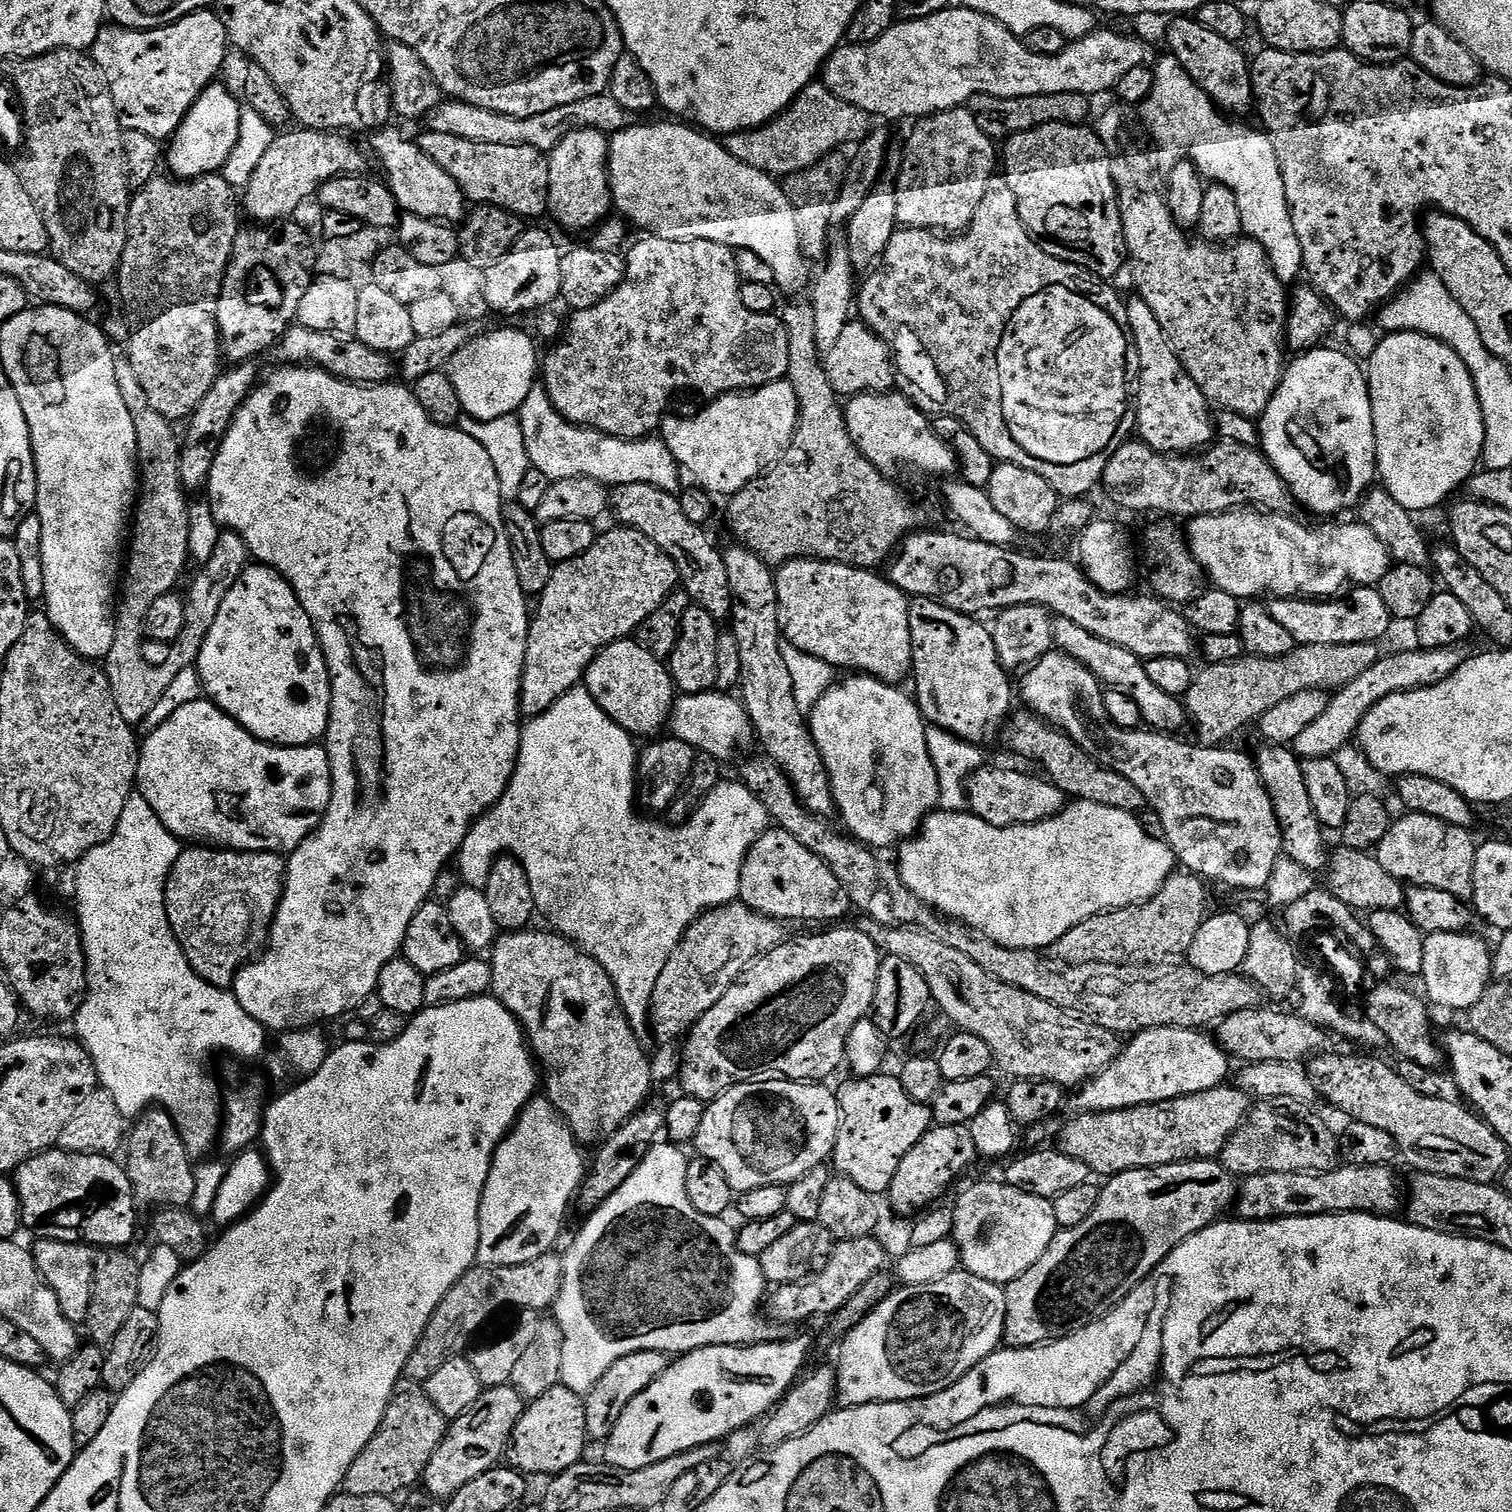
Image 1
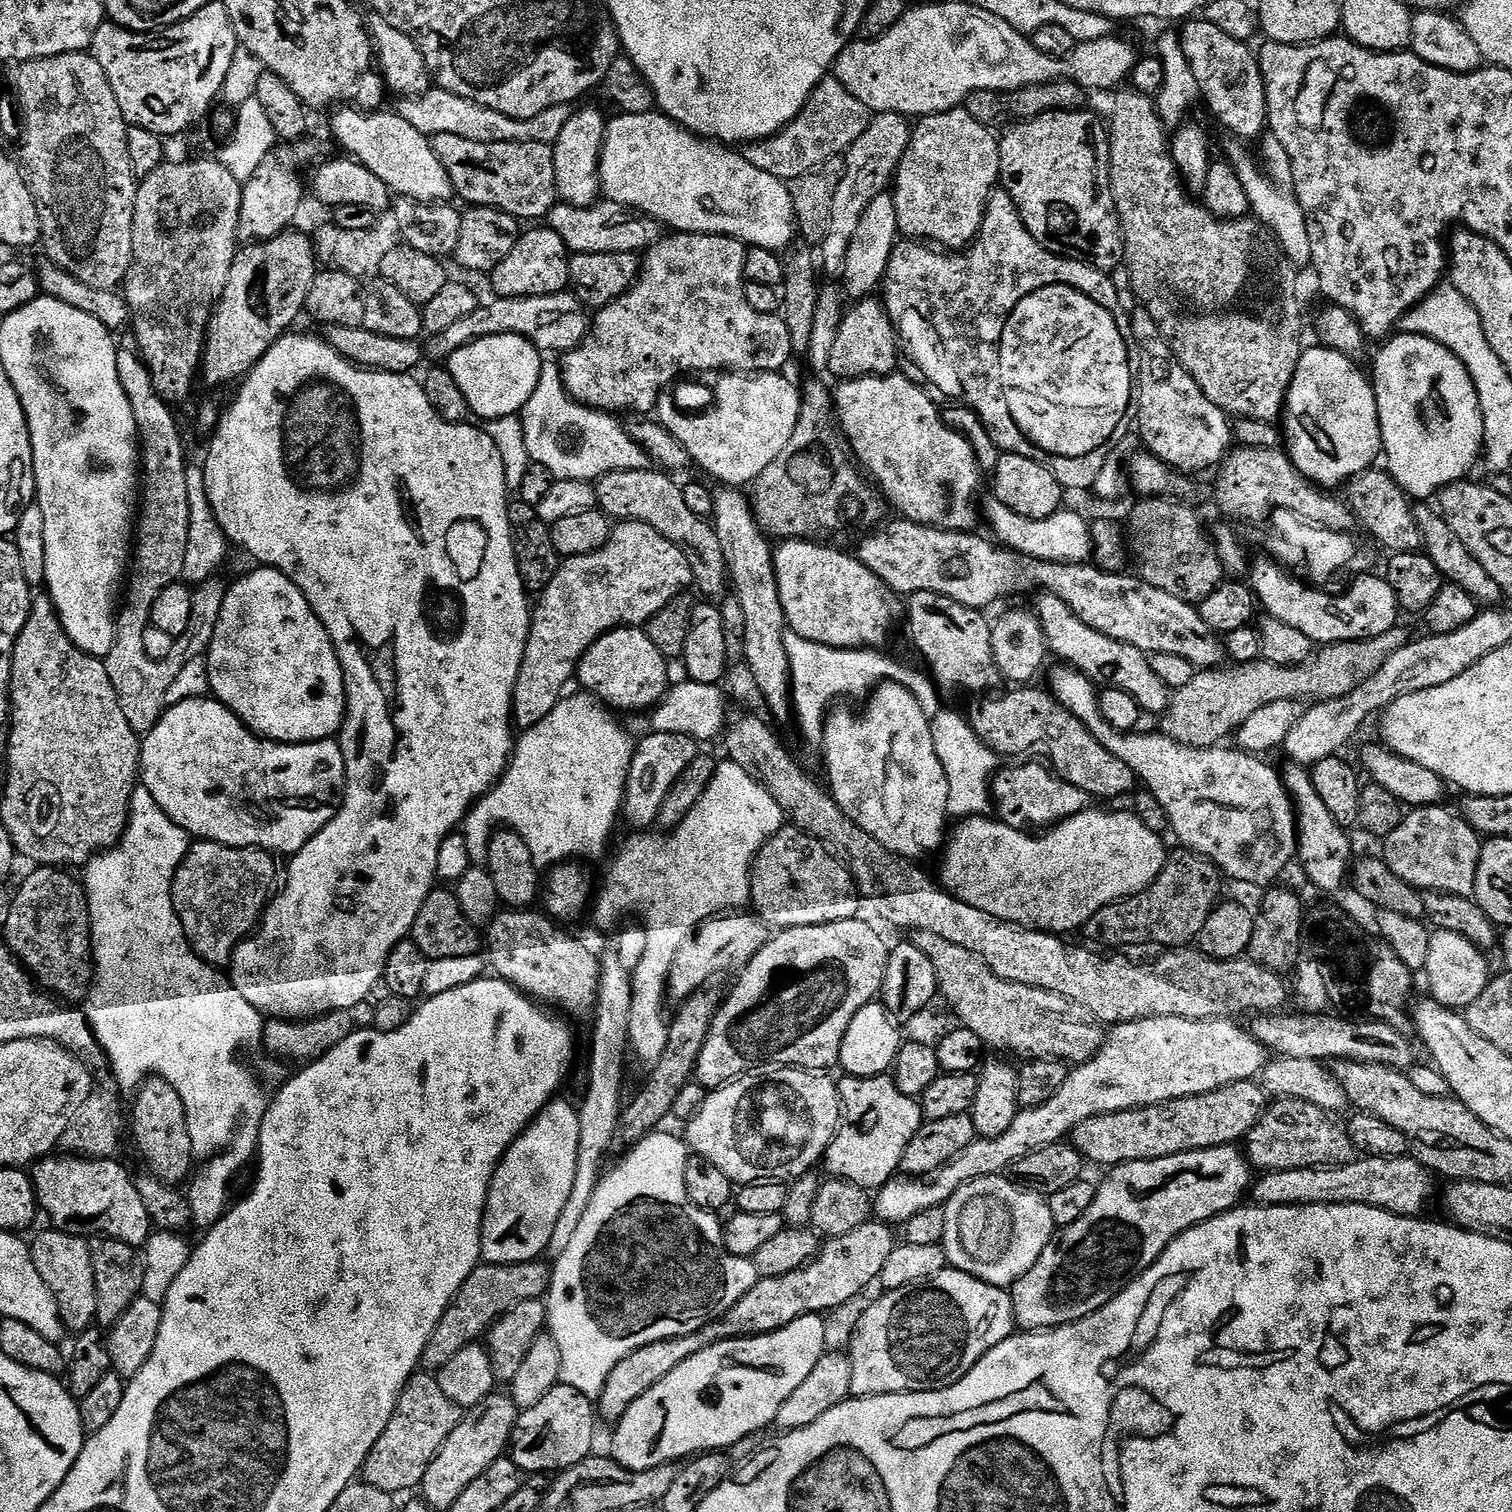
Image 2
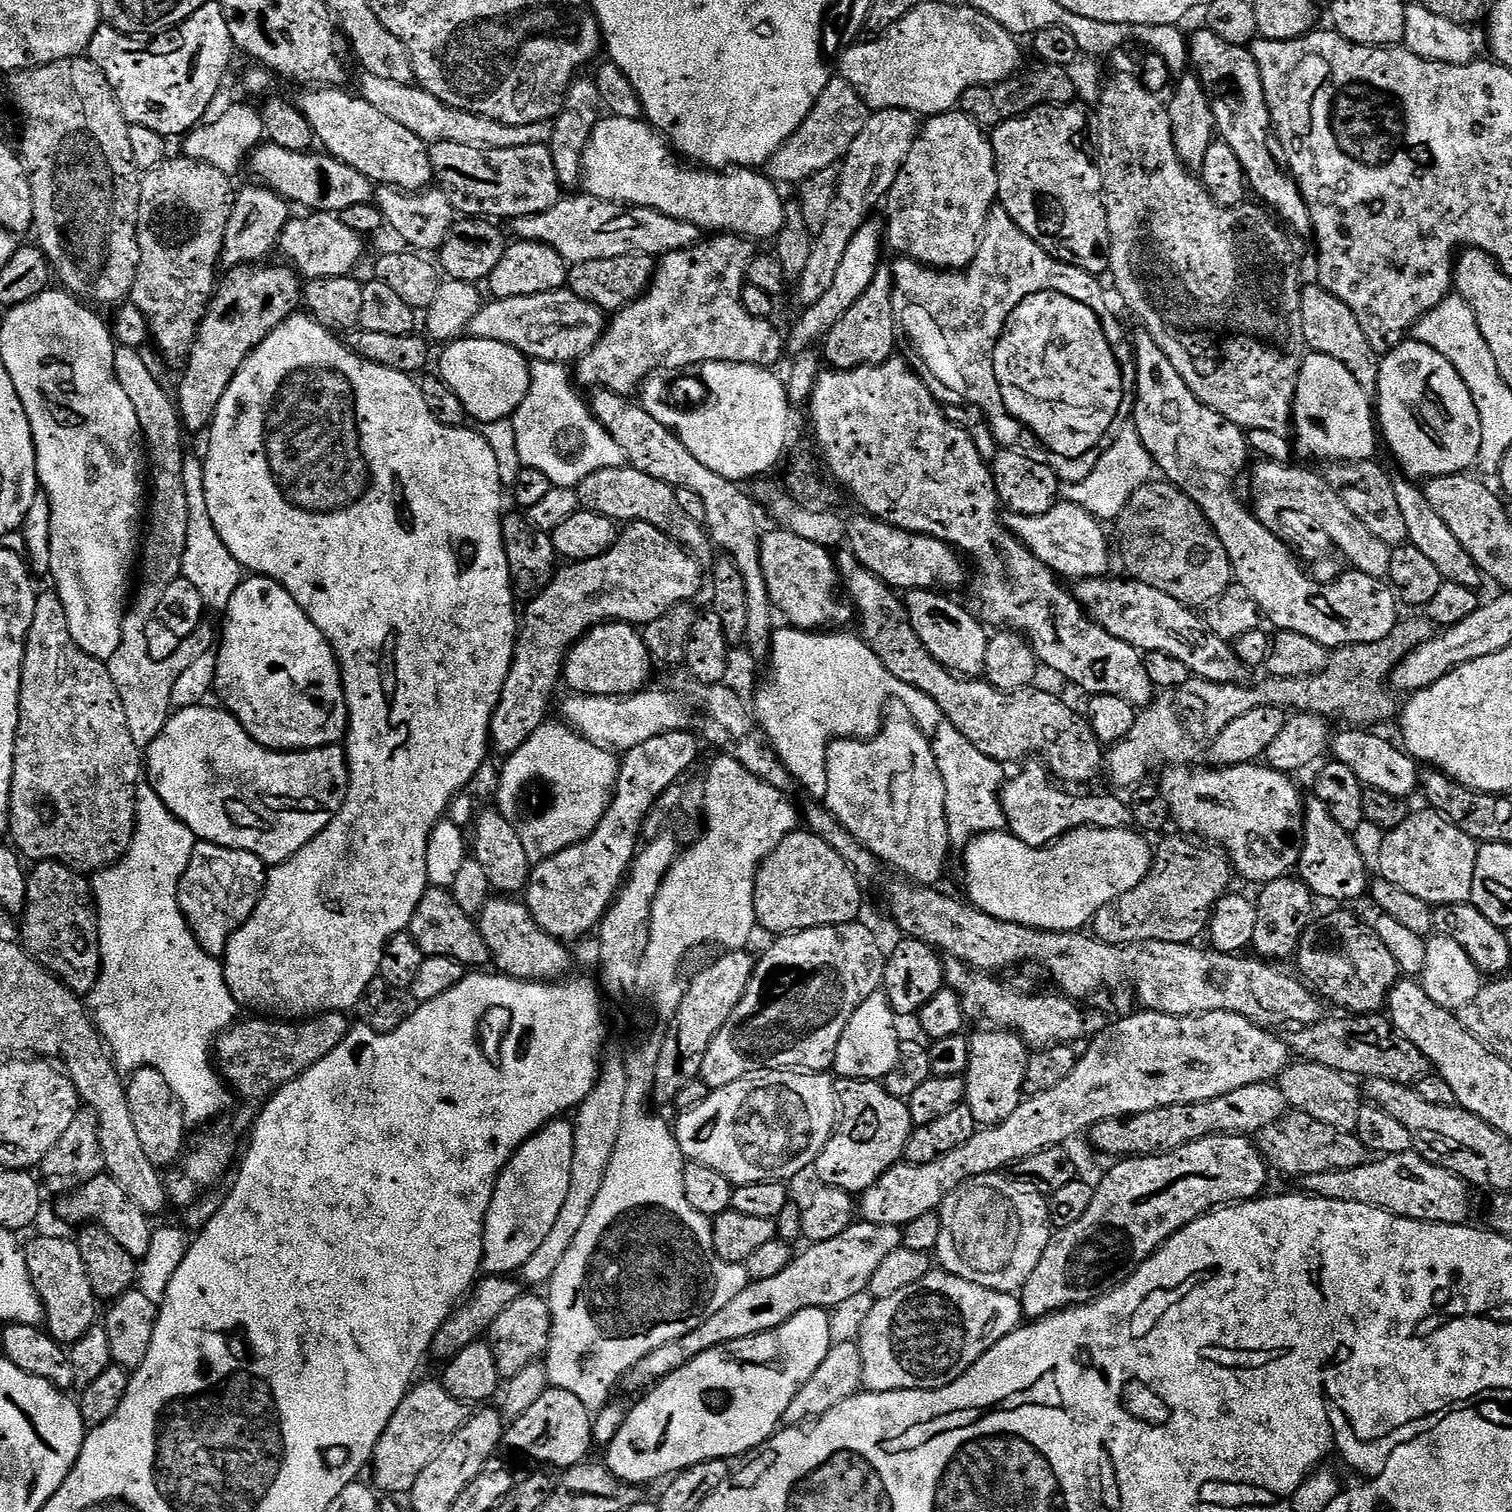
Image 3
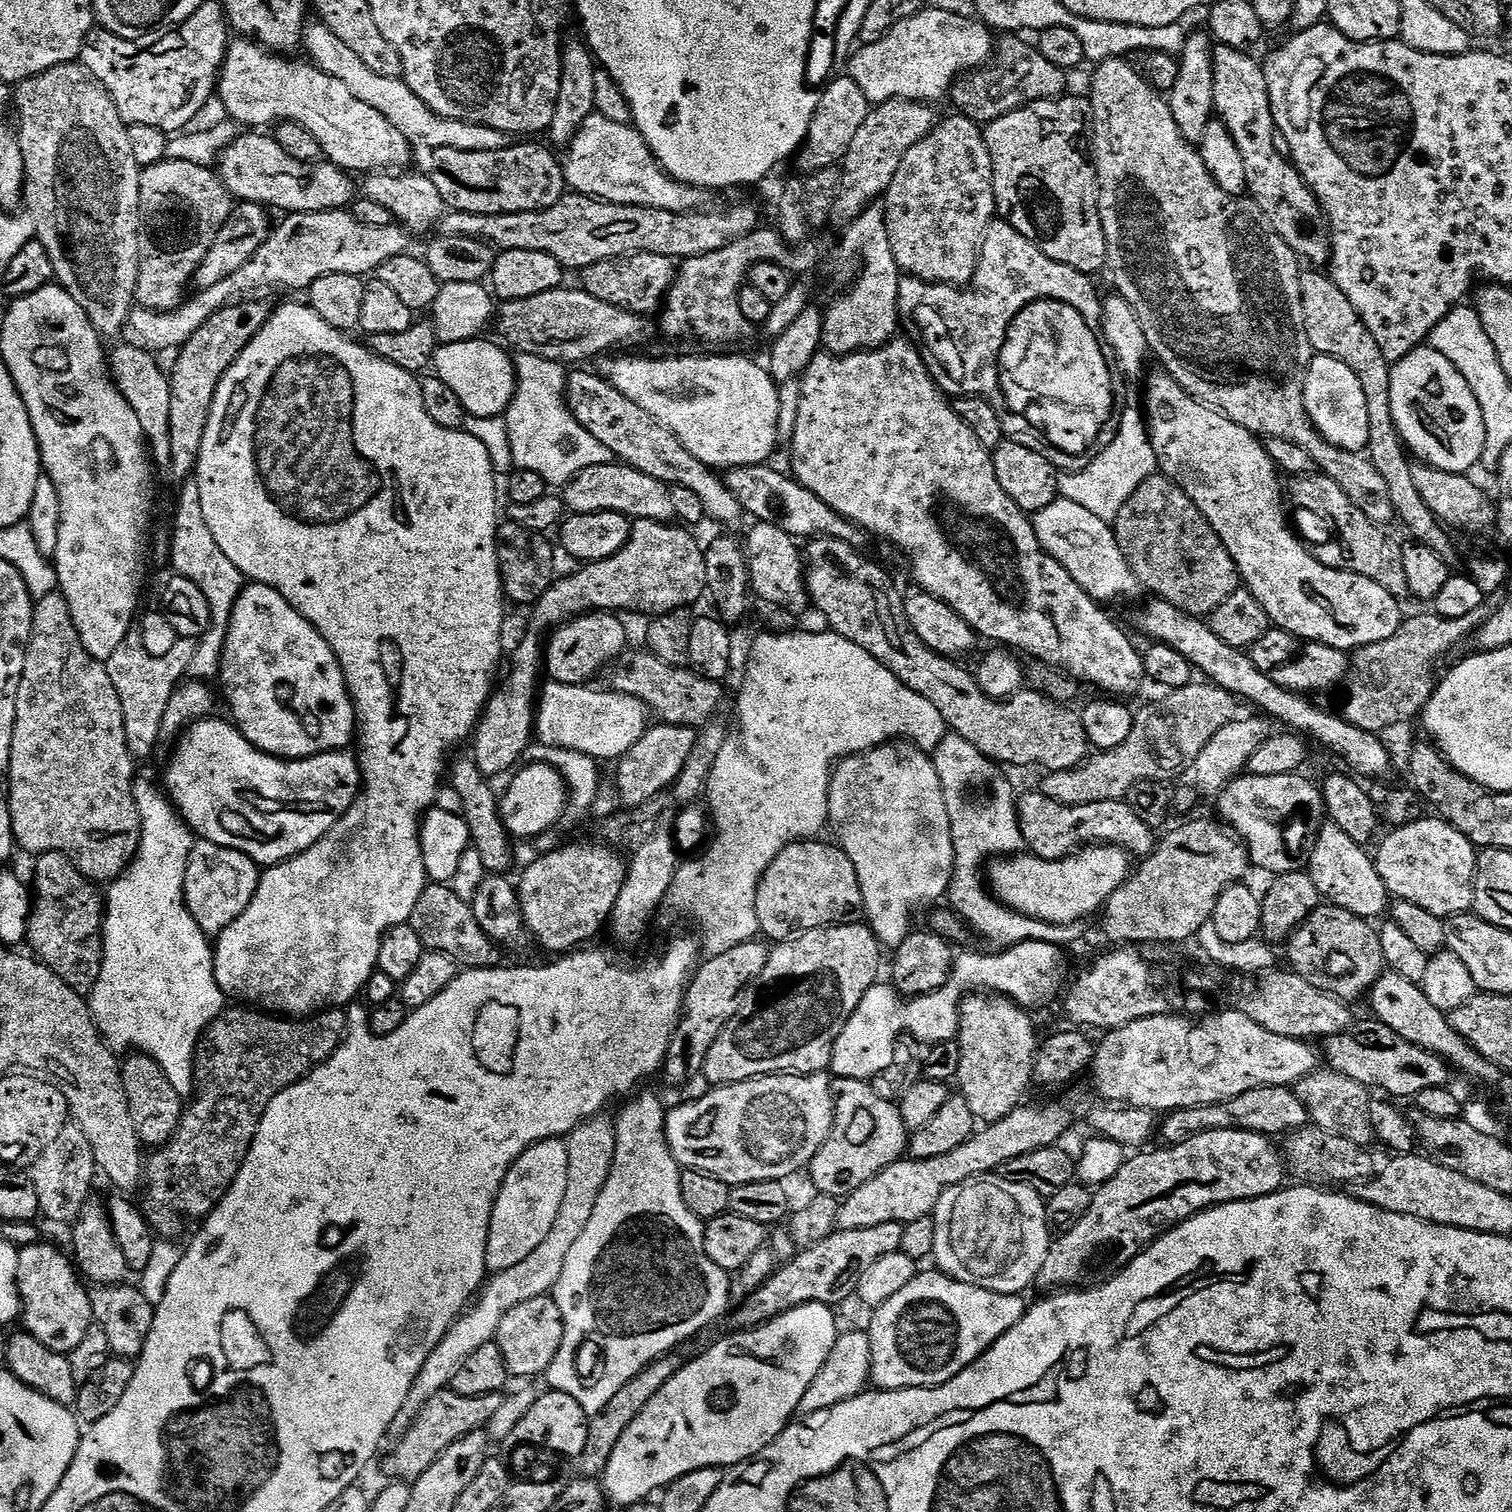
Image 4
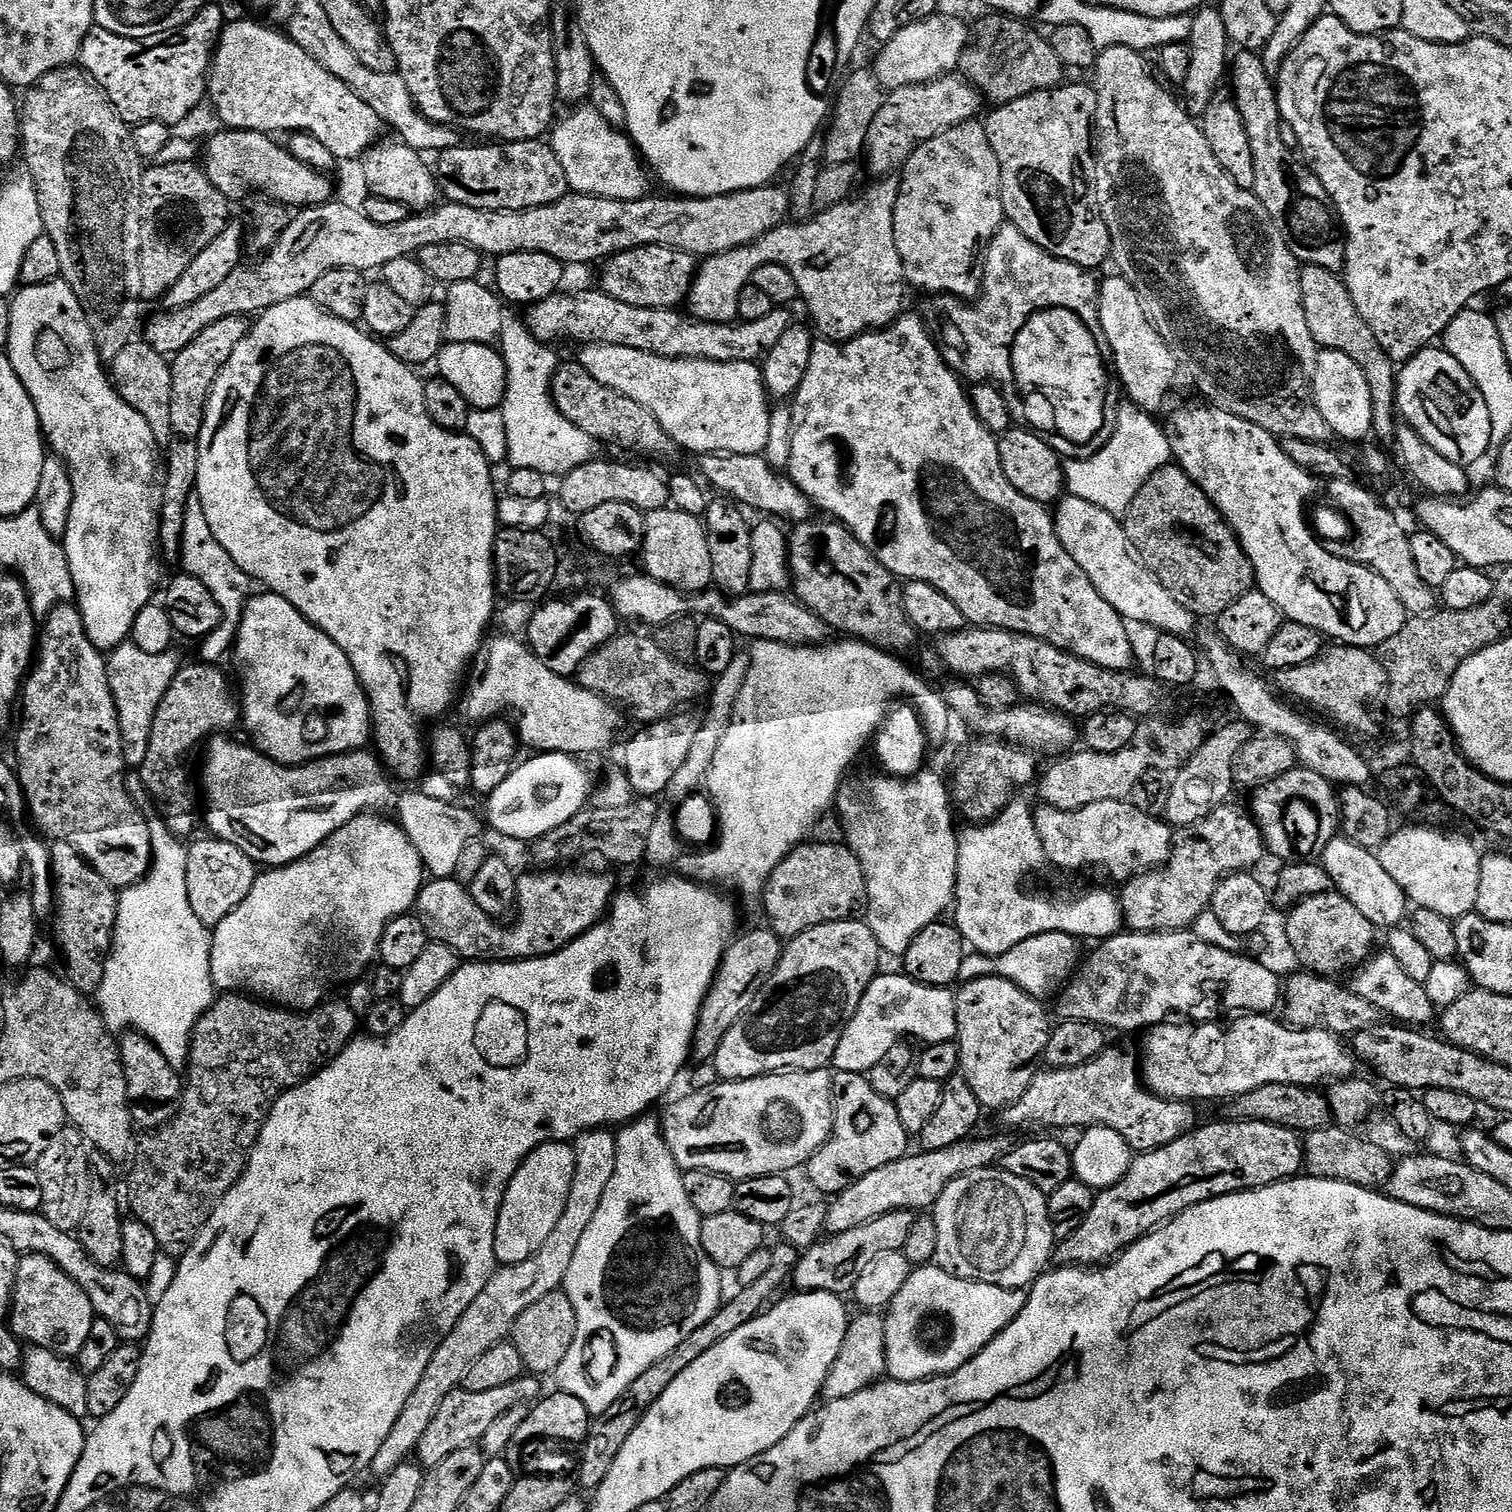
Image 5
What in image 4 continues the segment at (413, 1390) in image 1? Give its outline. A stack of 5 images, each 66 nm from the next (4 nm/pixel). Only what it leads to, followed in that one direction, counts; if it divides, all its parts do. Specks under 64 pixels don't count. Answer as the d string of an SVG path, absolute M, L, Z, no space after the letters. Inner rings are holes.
M445 1390L434 1394L416 1415L411 1428L395 1441L396 1449L388 1456L388 1472L393 1481L409 1486L415 1484L436 1459L454 1442L466 1434L483 1429L498 1411L505 1397L501 1393L486 1394L478 1398L459 1396L457 1392Z

